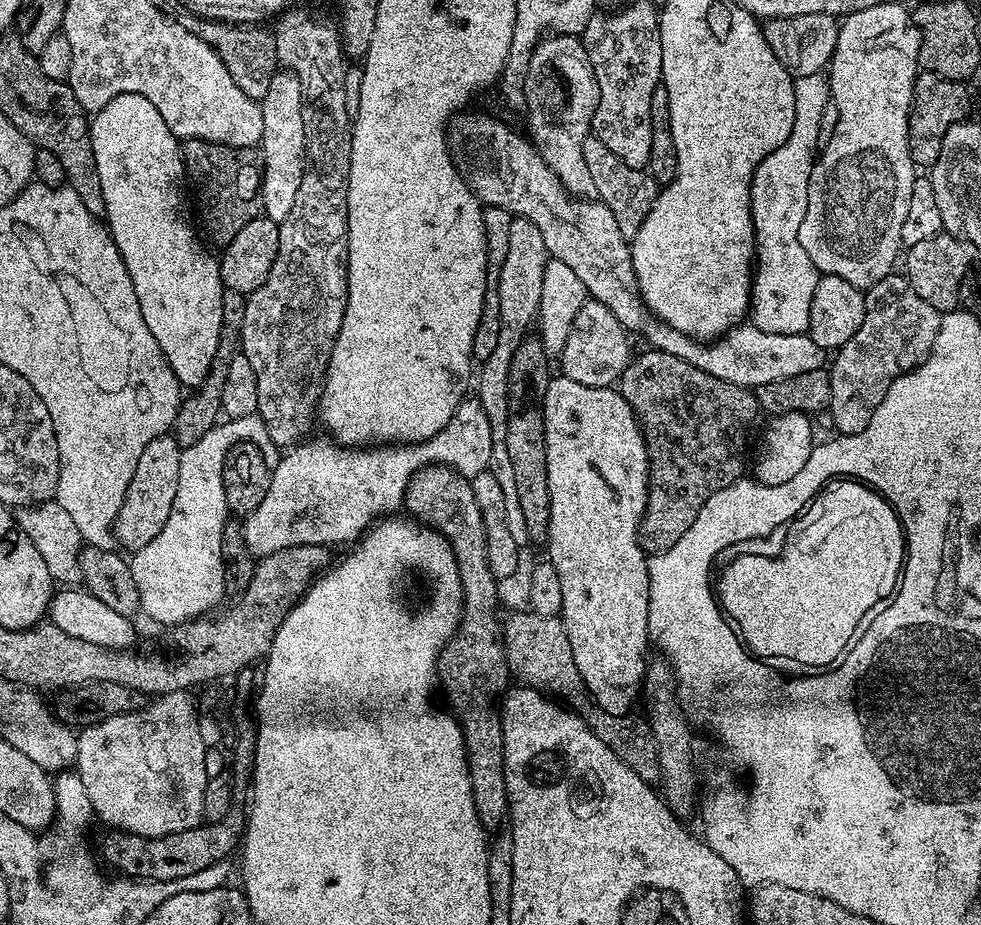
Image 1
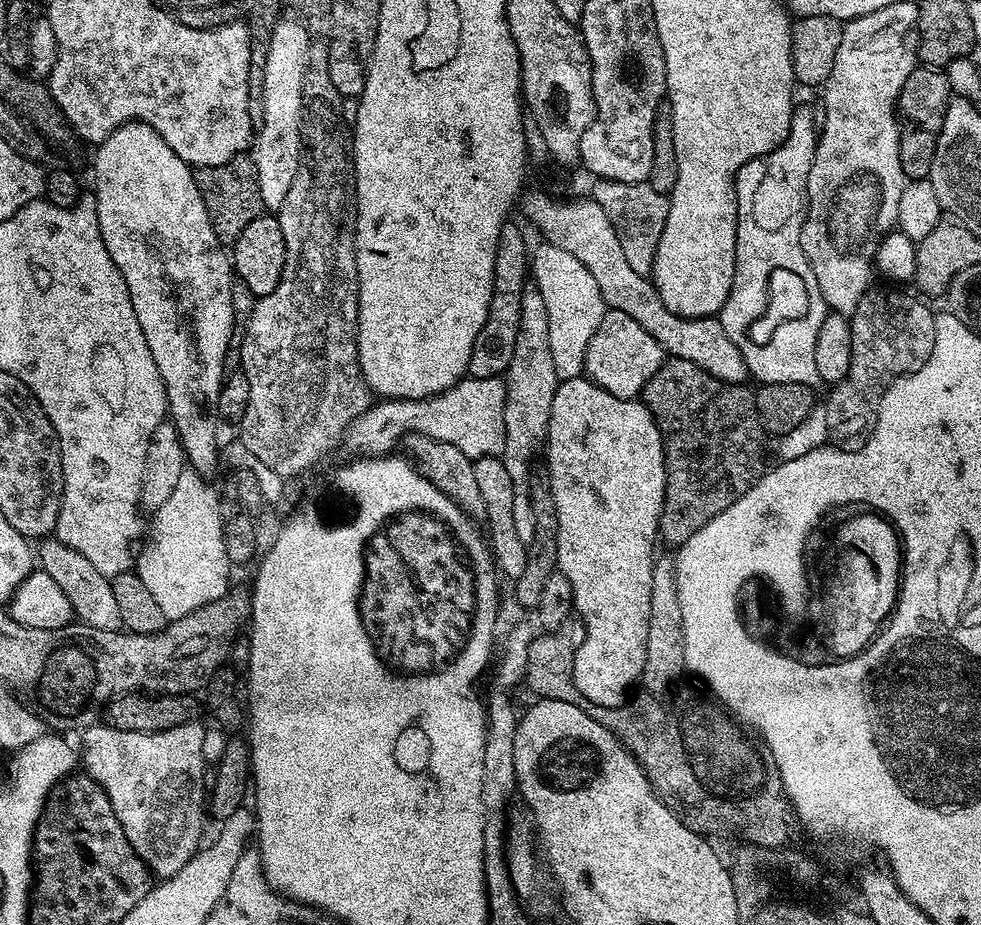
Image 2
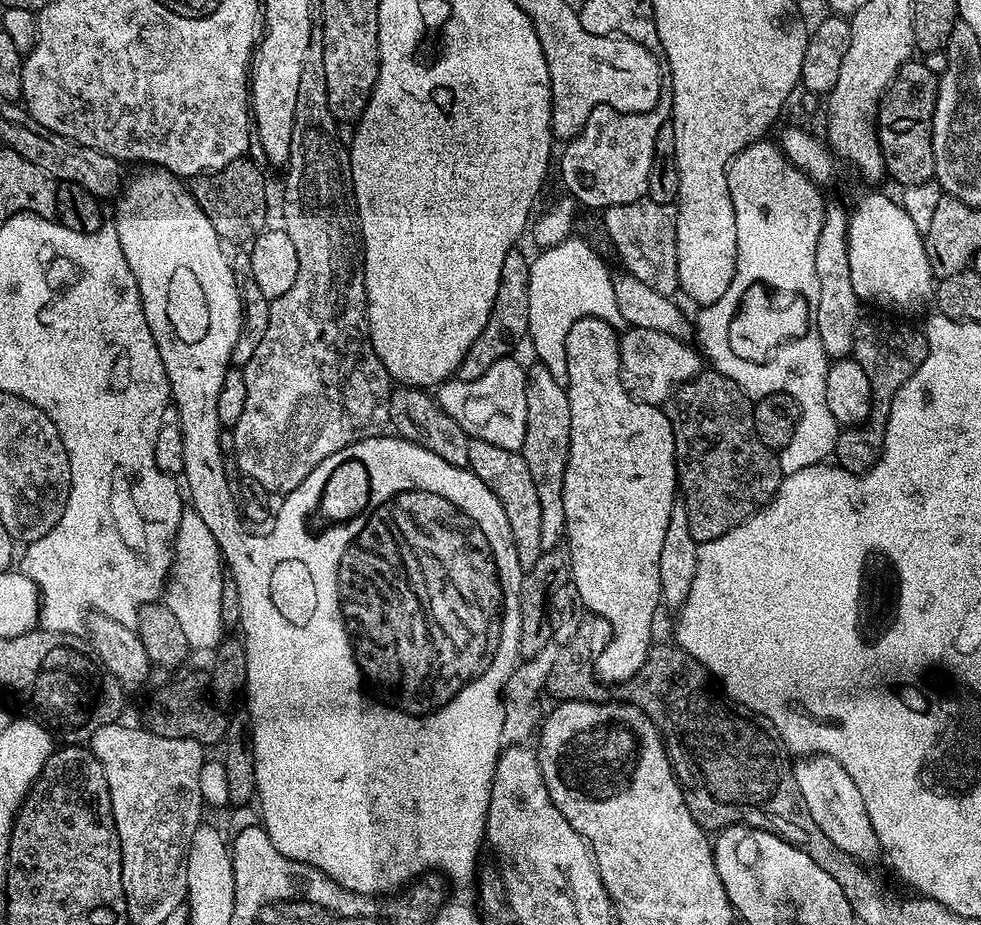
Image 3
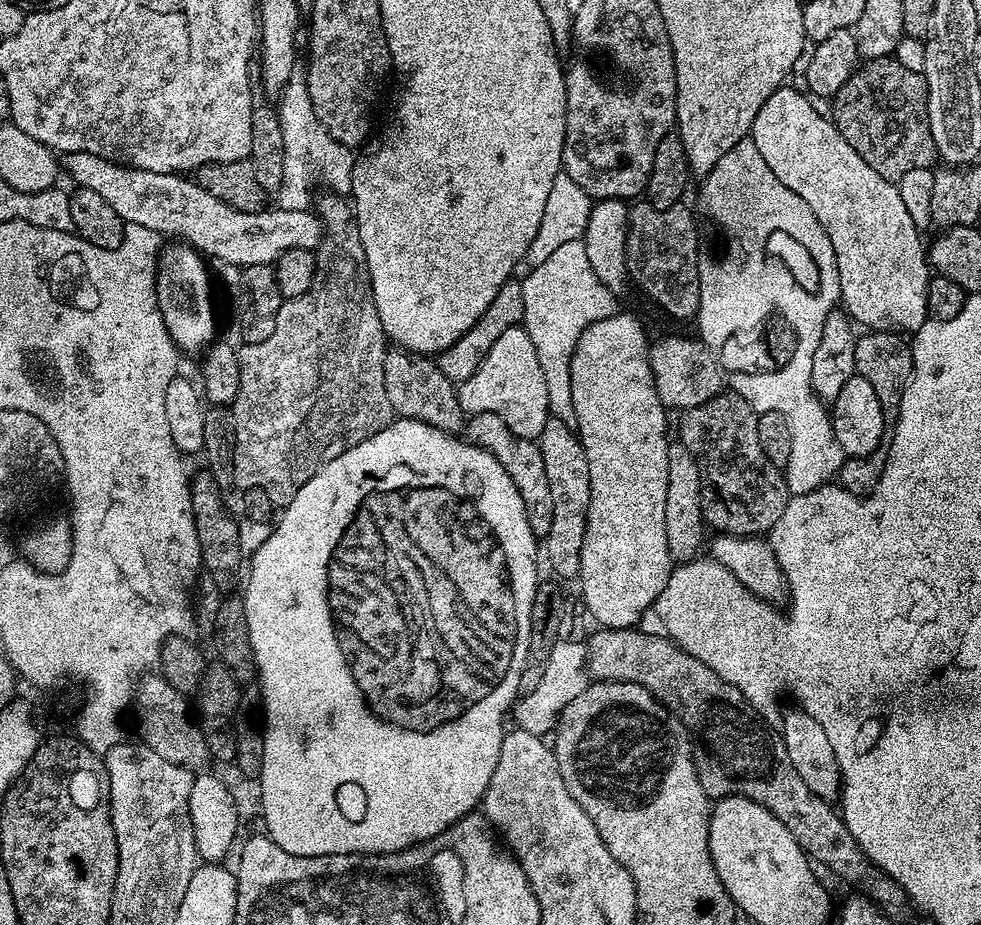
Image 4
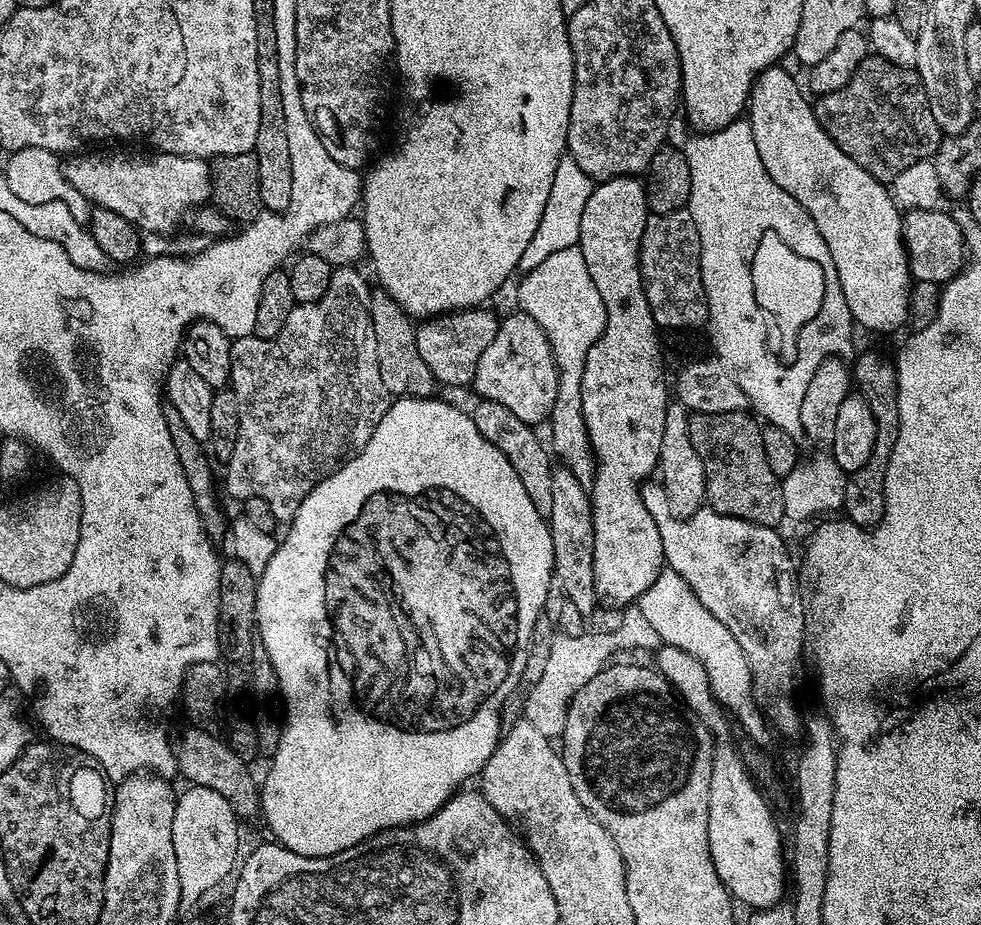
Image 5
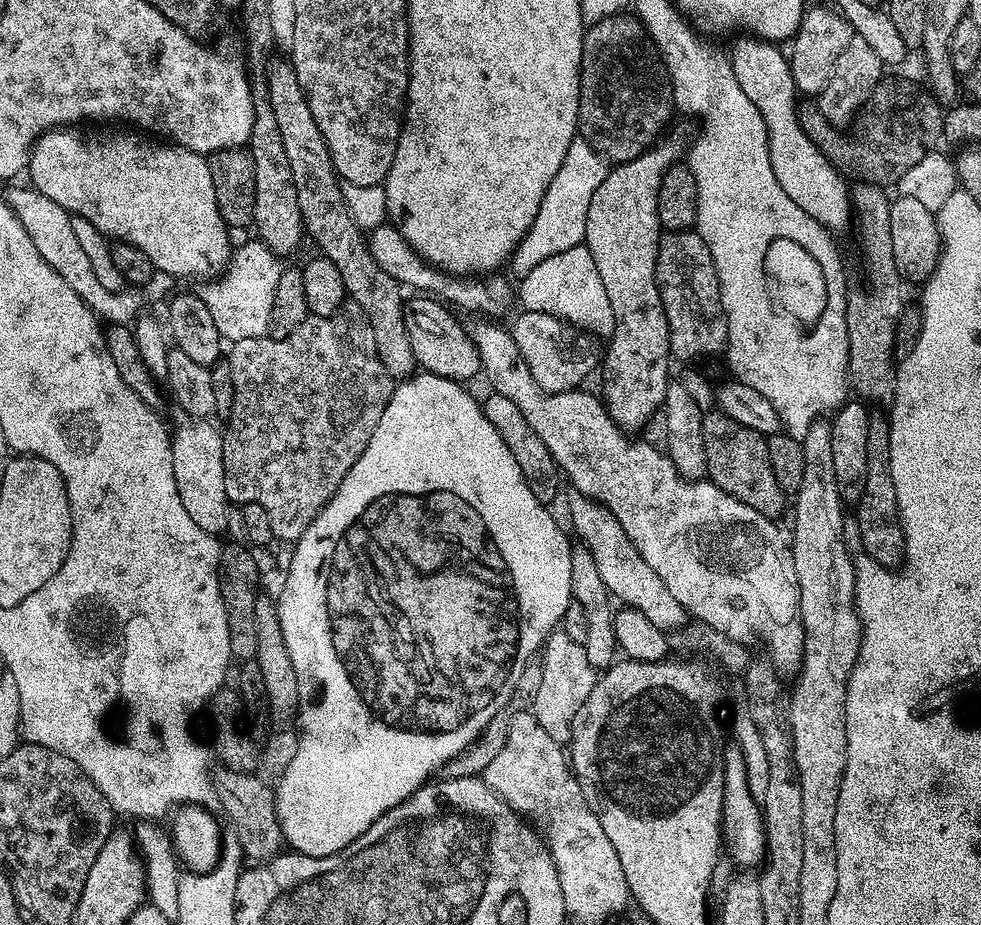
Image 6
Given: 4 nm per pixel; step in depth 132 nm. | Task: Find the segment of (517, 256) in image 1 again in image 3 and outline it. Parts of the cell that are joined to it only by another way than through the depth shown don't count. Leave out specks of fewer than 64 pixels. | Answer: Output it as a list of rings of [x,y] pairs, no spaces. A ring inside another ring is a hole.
[[[543,366],[529,367],[528,385],[526,386],[526,438],[522,455],[526,466],[530,466],[530,474],[534,477],[534,486],[538,486],[538,502],[542,502],[542,546],[545,548],[561,547],[565,539],[564,527],[566,514],[562,506],[562,482],[566,470],[566,458],[570,446],[570,402],[567,387],[556,380]]]

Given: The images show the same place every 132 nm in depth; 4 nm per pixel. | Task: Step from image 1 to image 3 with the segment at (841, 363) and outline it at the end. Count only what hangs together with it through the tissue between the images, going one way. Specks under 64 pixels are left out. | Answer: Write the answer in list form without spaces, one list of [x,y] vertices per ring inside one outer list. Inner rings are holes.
[[[864,320],[857,323],[852,331],[851,355],[866,370],[872,391],[872,409],[867,420],[859,426],[848,426],[839,433],[835,455],[840,455],[839,463],[848,470],[867,470],[876,463],[884,448],[886,422],[890,418],[890,406],[898,390],[916,373],[918,366],[926,358],[928,341],[925,333],[908,324],[896,320]]]

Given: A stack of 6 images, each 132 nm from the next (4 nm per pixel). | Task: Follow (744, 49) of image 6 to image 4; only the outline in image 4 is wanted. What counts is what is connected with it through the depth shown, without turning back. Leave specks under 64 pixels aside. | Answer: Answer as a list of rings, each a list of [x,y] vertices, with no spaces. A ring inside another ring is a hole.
[[[788,87],[777,88],[766,102],[762,102],[762,110],[758,110],[758,118],[754,118],[752,123],[750,138],[754,146],[758,146],[758,154],[762,154],[766,166],[774,170],[774,178],[778,178],[782,186],[794,190],[794,194],[814,210],[814,218],[822,222],[822,230],[826,230],[830,246],[834,246],[843,311],[864,330],[897,334],[921,331],[924,321],[929,319],[926,290],[930,261],[926,255],[926,244],[920,241],[921,229],[916,228],[910,219],[902,194],[898,194],[893,181],[882,178],[878,170],[862,162],[858,150],[838,134],[831,119],[825,113],[823,116],[803,91],[800,93],[798,89]]]

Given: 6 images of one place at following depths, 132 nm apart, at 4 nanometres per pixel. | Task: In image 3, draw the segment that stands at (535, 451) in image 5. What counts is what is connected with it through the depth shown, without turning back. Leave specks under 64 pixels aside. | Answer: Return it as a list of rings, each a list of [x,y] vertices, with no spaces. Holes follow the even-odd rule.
[[[469,439],[468,467],[502,502],[514,538],[514,550],[518,550],[518,562],[525,570],[532,568],[545,549],[542,546],[542,502],[538,502],[538,486],[534,486],[530,466],[526,466],[520,452],[502,450],[502,446],[494,446],[494,442]]]

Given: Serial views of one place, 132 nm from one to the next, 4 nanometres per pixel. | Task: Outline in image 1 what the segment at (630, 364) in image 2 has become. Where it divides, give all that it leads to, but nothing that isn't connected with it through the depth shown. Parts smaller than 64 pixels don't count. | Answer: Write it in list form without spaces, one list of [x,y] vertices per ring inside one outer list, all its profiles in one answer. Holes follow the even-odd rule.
[[[589,298],[585,300],[582,310],[578,310],[578,318],[570,330],[570,336],[566,338],[566,346],[562,346],[562,354],[558,358],[559,371],[574,382],[582,382],[582,386],[611,388],[626,370],[628,361],[633,359],[634,351],[632,352],[631,346],[628,345],[628,340],[629,333],[624,331],[622,322],[614,318],[614,310],[610,310],[610,306],[602,306],[602,302]]]

